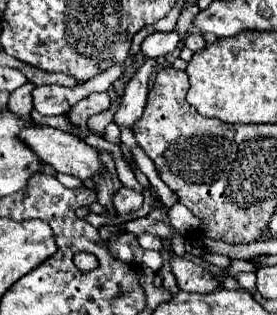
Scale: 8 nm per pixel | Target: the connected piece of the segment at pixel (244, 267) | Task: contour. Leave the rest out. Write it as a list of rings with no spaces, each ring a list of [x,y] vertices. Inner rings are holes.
[[[233,260],[231,262],[231,266],[225,270],[229,276],[235,276],[237,272],[255,272],[257,268],[251,264],[251,262],[247,262],[247,260]]]

